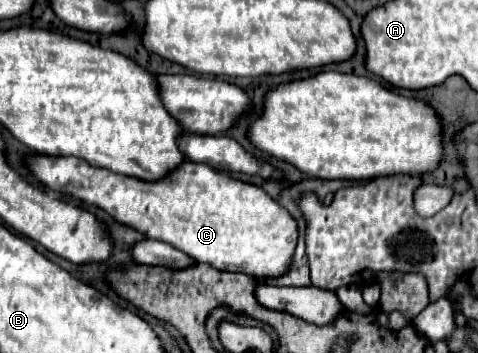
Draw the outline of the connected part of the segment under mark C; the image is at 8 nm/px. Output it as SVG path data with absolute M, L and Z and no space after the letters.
M38 156L30 160L32 174L50 190L60 194L70 194L80 198L82 202L100 206L106 210L114 220L132 226L134 230L142 232L152 240L170 242L174 248L184 250L196 262L210 264L218 270L226 272L244 272L258 280L270 280L284 276L292 266L292 256L298 242L298 222L274 202L260 186L236 180L222 172L212 170L206 164L184 162L176 172L166 176L158 182L144 182L134 176L114 174L104 168L94 168L80 158L52 158L52 156Z

